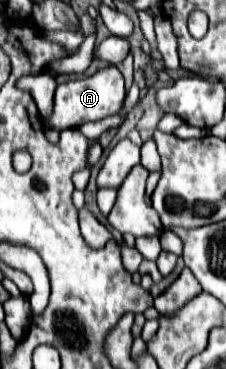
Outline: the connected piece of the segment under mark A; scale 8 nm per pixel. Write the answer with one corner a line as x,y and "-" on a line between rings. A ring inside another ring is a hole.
110,66
104,70
98,70
96,74
92,74
88,78
78,78
72,82
58,84
56,96
54,96
54,112
50,118
46,118
46,122
56,130
76,128
84,122
96,122
96,120
114,116
120,110
124,96
126,96
124,76
120,74
120,70
116,66

